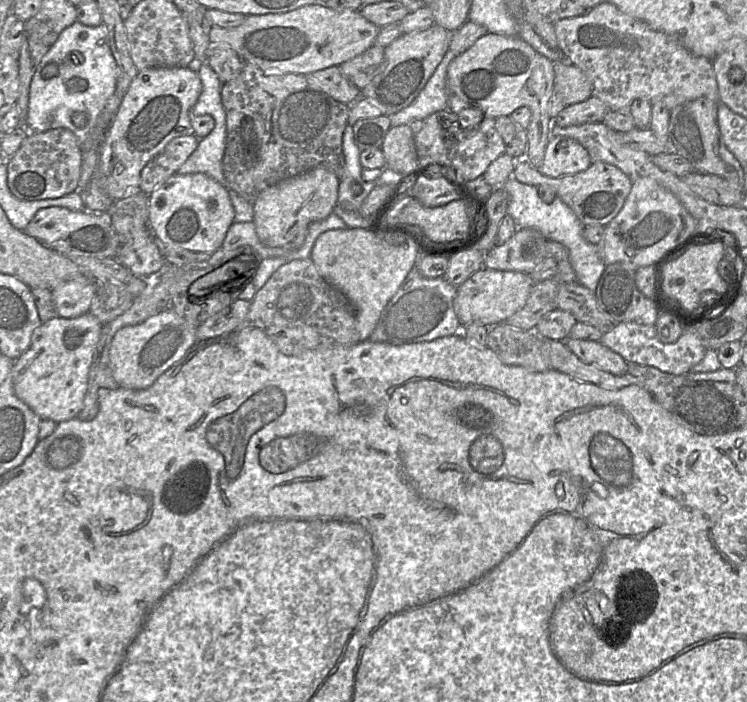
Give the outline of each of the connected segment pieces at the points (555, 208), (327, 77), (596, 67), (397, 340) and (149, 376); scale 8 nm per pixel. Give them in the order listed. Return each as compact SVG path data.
M513 176L505 181L501 188L508 193L507 214L514 219L517 227L535 229L547 240L551 239L563 244L569 250L570 261L575 270L577 281L595 292L606 263L597 244L590 243L584 238L583 230L585 226L575 212L558 196L551 203L544 202L539 196L536 186L523 184Z
M331 66L304 75L310 85L318 85L339 102L353 104L361 96L361 90L342 74L339 66Z
M602 2L584 14L560 19L554 24L558 50L580 68L593 86L593 95L613 111L628 111L635 99L662 102L671 111L676 106L700 97L720 103L712 60L692 54L676 38L652 29L646 23L621 12L614 4Z
M416 263L384 308L368 340L401 345L461 334L462 324L453 307L456 293L457 288L449 284L444 277L426 278L422 276Z
M172 308L165 309L139 324L120 328L109 349L112 373L118 386L130 390L150 387L196 344L196 329L197 327L189 324Z

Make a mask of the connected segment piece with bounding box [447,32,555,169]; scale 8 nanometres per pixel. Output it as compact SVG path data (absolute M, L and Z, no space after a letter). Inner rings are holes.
M487 32L485 35L481 36L470 48L458 54L450 62L448 66L448 71L447 71L448 109L456 113L459 116L459 123L464 128L467 128L468 126L478 125L482 121L483 117L490 117L490 118L496 119L501 116L510 116L517 108L520 108L522 106L529 107L531 110L532 116L531 116L531 121L529 123L529 126L526 129L527 136L528 136L528 148L527 148L527 153L525 155L525 159L531 165L539 169L544 160L546 147L551 138L551 126L554 123L554 119L552 119L549 114L549 101L554 92L554 78L555 78L554 65L552 61L550 61L545 56L536 52L534 48L531 45L529 45L527 42L525 42L522 38L520 38L519 36L505 36L505 35L500 35L497 33ZM467 116L470 116L471 119L466 122L464 117L467 117Z

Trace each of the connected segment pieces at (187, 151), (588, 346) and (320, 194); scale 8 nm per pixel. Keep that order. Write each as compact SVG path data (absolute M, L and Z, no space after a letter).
M193 133L173 138L142 169L139 191L149 195L167 178L177 173L180 166L196 149L199 138Z
M569 337L565 343L586 364L594 365L598 369L614 375L624 375L628 370L628 362L600 341L579 340Z
M323 167L313 168L263 190L253 203L253 222L260 241L269 247L300 248L310 224L334 212L339 189L338 176Z

